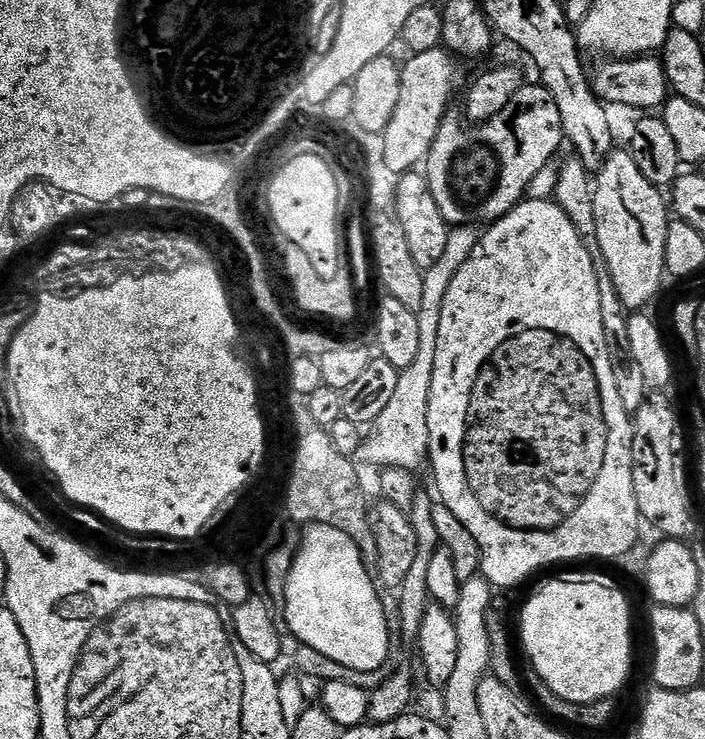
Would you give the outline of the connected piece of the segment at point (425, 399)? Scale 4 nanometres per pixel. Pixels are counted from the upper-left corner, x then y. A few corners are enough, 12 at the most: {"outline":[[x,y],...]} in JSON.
{"outline":[[456,226],[424,272],[419,349],[359,459],[413,474],[429,463],[430,382],[442,302],[478,232]]}

